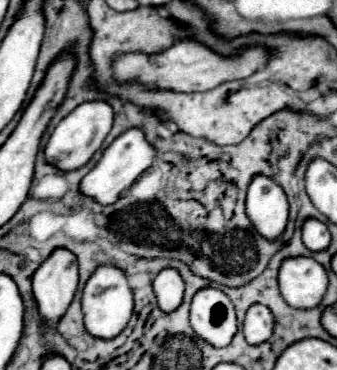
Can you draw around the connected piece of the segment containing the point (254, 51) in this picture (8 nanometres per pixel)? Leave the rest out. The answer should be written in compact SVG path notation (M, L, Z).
M184 38L172 44L170 48L144 54L144 52L126 52L112 58L112 74L118 84L134 84L140 82L148 90L172 90L172 92L206 92L216 88L226 80L240 80L254 74L262 64L266 64L268 50L264 46L248 48L234 58L224 58L210 48L202 48L202 44L194 44L194 40Z

